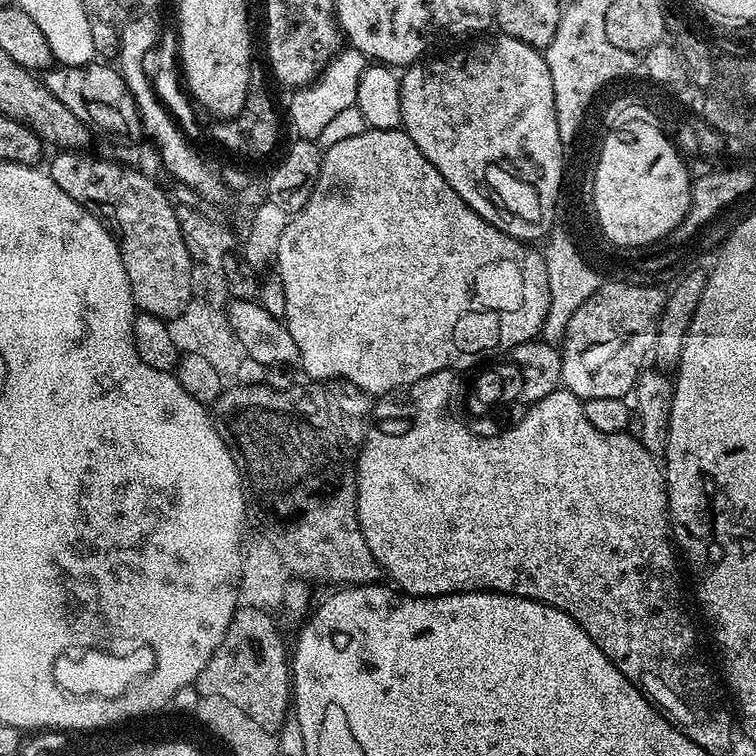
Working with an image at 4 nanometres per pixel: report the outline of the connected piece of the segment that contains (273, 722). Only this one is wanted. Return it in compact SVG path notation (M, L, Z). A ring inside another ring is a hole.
M254 607L240 608L234 613L222 642L202 668L195 687L201 699L218 697L231 701L234 722L239 728L253 728L254 738L270 740L277 736L285 745L293 745L298 729L289 710L292 699L288 648L271 616Z

